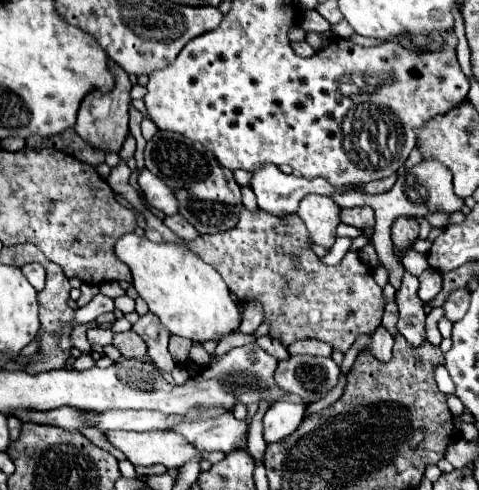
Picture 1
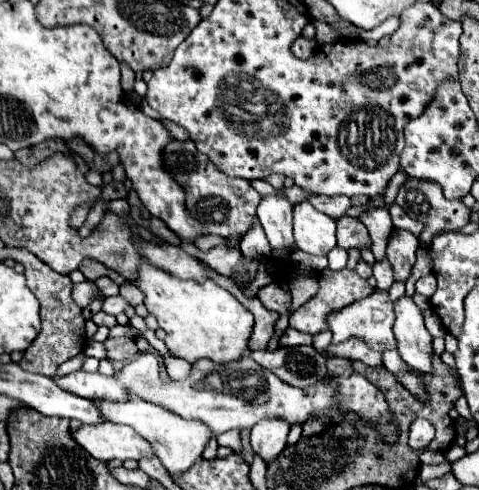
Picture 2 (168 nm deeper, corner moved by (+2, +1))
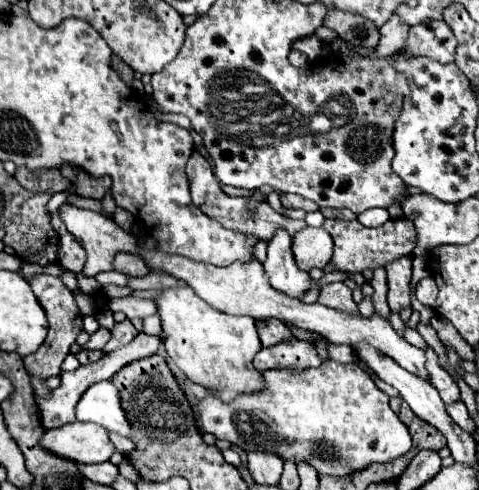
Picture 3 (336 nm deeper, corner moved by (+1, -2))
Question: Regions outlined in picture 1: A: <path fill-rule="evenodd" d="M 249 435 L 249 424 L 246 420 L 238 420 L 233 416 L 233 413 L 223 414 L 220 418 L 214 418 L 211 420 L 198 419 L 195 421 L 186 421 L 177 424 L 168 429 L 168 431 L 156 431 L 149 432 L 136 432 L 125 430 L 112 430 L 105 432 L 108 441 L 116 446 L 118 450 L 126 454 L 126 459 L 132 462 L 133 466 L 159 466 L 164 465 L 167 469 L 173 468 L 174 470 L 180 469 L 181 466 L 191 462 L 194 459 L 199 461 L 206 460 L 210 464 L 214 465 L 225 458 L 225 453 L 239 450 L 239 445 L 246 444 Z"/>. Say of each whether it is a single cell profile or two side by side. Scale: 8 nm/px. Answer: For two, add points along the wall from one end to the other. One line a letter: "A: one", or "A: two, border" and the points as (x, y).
A: two, border (170, 429), (177, 431), (202, 450), (225, 452)

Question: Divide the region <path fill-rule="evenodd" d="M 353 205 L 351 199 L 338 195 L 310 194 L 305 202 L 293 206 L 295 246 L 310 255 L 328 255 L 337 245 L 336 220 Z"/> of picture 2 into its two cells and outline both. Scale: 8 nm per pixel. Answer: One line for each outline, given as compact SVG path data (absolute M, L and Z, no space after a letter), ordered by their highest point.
M310 194L309 197L305 198L305 202L334 220L345 216L348 209L353 206L351 199L344 195L328 197L327 195Z
M307 202L293 206L295 246L310 255L328 255L337 245L336 220Z

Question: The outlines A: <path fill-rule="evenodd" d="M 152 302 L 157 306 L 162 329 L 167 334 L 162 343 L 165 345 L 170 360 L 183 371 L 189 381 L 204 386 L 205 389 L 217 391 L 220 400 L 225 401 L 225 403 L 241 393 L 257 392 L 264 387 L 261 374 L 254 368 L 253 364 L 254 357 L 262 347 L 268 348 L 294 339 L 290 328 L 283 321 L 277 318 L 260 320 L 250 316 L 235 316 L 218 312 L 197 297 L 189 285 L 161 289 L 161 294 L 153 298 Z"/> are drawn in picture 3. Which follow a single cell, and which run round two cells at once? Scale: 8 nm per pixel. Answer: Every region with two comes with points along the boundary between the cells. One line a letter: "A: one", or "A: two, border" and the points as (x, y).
A: two, border (256, 319), (255, 325), (262, 346)

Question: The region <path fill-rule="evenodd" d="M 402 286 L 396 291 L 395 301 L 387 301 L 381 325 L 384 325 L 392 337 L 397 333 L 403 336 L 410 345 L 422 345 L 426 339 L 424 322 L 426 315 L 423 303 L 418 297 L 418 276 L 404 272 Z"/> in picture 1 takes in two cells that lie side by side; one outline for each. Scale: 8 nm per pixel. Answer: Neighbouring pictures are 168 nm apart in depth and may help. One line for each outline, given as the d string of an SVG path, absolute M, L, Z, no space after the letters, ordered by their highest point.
M406 271L403 277L402 286L396 291L395 295L395 303L399 312L396 327L398 333L410 345L416 347L427 340L426 331L424 330L427 314L422 309L422 300L418 297L419 277Z
M387 301L381 325L384 325L388 329L388 332L392 334L392 337L396 336L398 333L396 327L398 315L398 306L395 301Z

